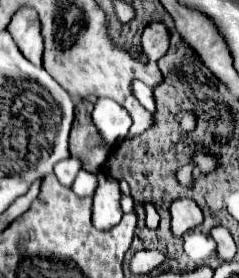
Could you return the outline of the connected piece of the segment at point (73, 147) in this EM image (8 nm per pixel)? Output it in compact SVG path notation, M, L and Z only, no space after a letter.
M79 101L75 105L75 121L69 137L69 151L71 157L83 161L83 169L99 173L103 163L107 161L109 145L101 139L97 127L93 125L91 111L93 111L91 101Z

